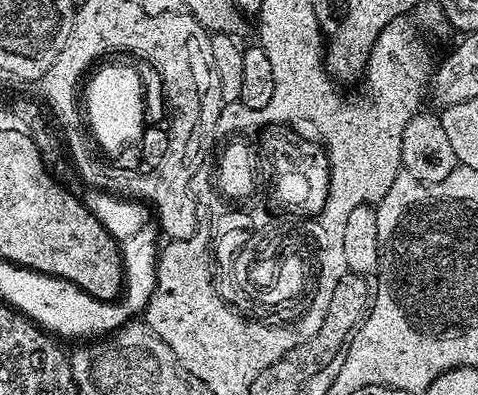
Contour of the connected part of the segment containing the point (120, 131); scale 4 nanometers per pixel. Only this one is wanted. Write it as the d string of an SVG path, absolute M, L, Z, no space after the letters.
M107 63L90 76L88 83L85 117L90 134L101 150L116 151L137 138L140 119L147 104L138 71L129 65Z

